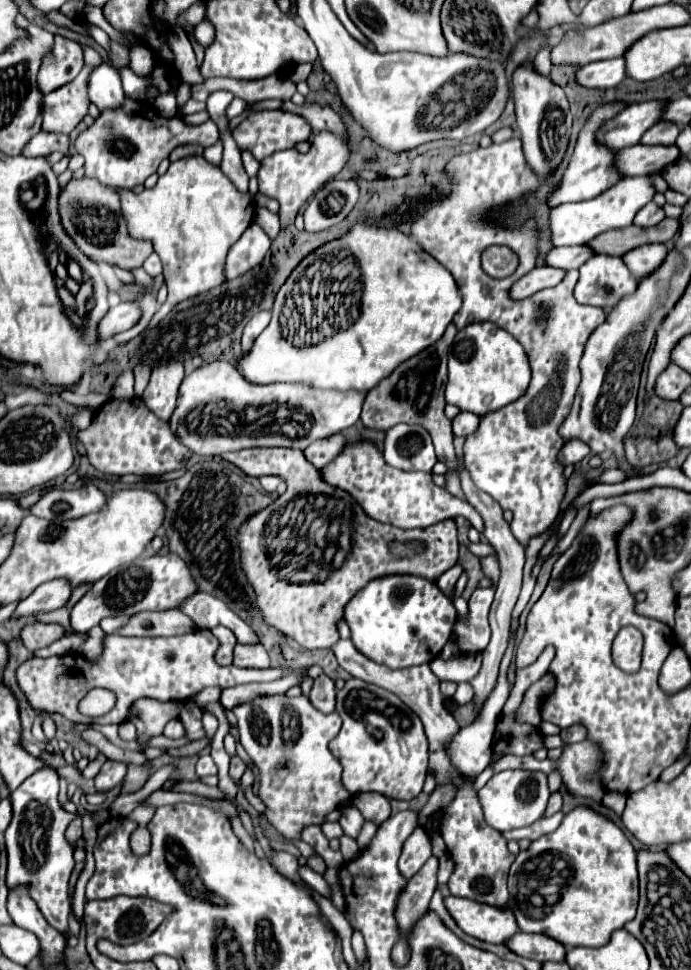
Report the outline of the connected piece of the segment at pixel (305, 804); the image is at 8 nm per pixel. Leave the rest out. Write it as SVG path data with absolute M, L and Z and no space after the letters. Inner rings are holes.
M278 693L278 695L256 697L250 703L240 703L232 709L232 713L236 715L236 721L238 721L240 743L260 769L260 799L266 803L264 813L282 835L286 835L288 839L298 839L298 833L302 831L302 827L310 823L322 825L326 813L334 811L340 801L352 797L348 791L344 791L344 785L340 779L342 767L328 749L328 743L338 735L340 725L342 725L342 719L340 715L336 715L336 711L332 715L324 715L316 711L312 703L308 701L308 697L304 695L288 697L286 693ZM284 711L288 711L292 719L298 723L298 737L294 741L284 739L284 723L282 723Z

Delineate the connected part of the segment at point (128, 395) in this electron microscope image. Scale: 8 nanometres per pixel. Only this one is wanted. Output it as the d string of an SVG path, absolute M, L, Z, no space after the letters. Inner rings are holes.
M124 371L116 383L114 383L114 391L110 395L112 401L128 401L134 397L134 375L132 371Z

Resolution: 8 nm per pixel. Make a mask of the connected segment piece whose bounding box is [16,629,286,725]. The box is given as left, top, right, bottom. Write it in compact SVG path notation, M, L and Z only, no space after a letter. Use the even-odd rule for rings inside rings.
M198 629L175 637L123 637L106 635L104 653L96 661L88 661L80 655L64 655L38 659L22 663L16 671L20 689L26 693L30 705L38 711L60 713L74 723L122 723L128 715L130 705L140 697L152 697L160 701L184 701L202 691L204 687L234 687L240 683L254 681L274 681L284 677L284 667L268 669L240 669L236 665L222 667L214 661L214 651L218 649L216 637L208 629ZM94 687L106 687L116 693L118 701L112 711L102 717L84 717L78 711L78 703Z

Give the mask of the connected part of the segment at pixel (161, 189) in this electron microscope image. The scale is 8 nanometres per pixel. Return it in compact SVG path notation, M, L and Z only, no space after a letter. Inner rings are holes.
M184 157L170 163L170 169L158 179L152 189L144 189L142 193L134 193L128 189L114 189L120 197L120 213L126 221L128 235L134 239L144 239L154 245L154 251L160 255L164 263L164 279L168 281L168 299L160 307L158 313L166 315L176 303L200 295L208 289L214 289L222 283L222 269L226 263L226 255L230 245L244 233L244 229L252 223L254 207L250 195L240 195L230 179L220 171L220 167L208 163L204 157Z

